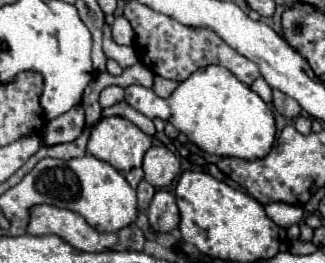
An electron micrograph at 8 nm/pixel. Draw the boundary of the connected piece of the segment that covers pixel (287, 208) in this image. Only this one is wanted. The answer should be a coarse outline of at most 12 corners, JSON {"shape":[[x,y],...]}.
{"shape":[[269,203],[265,213],[279,227],[291,227],[305,215],[299,205]]}

